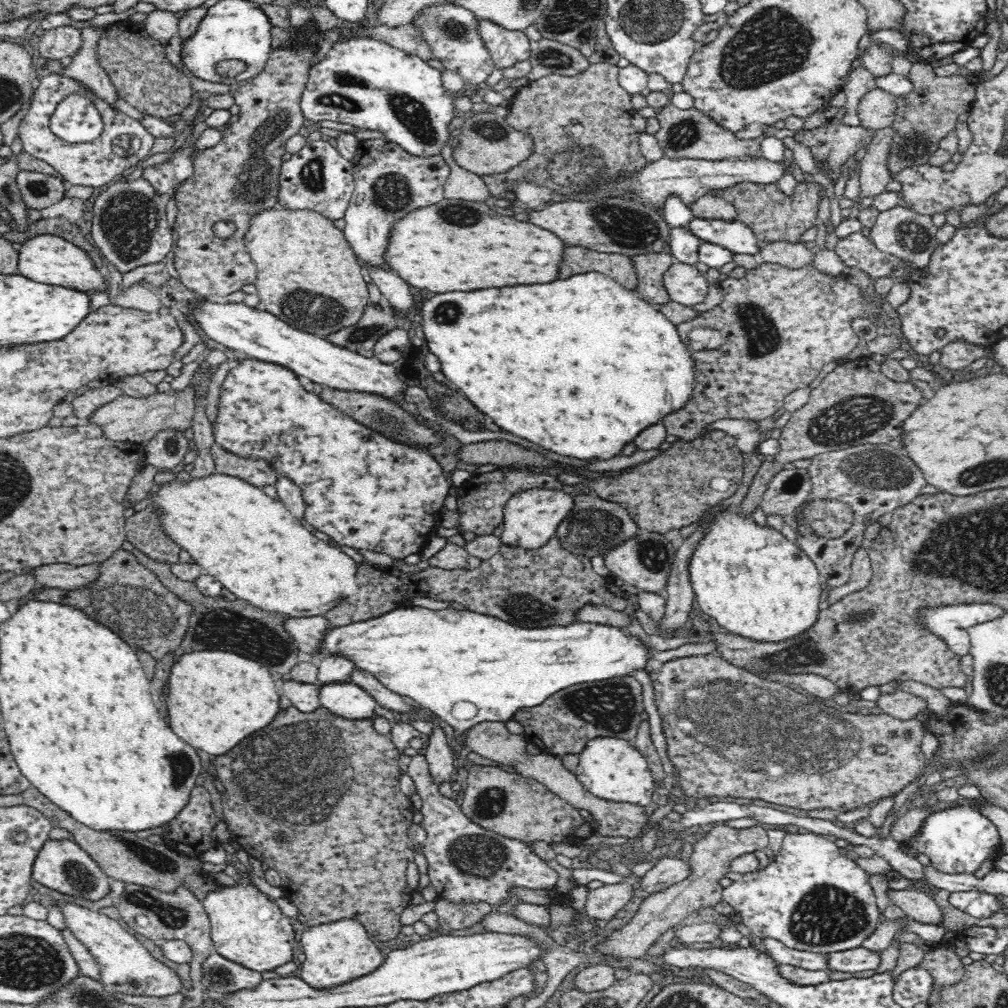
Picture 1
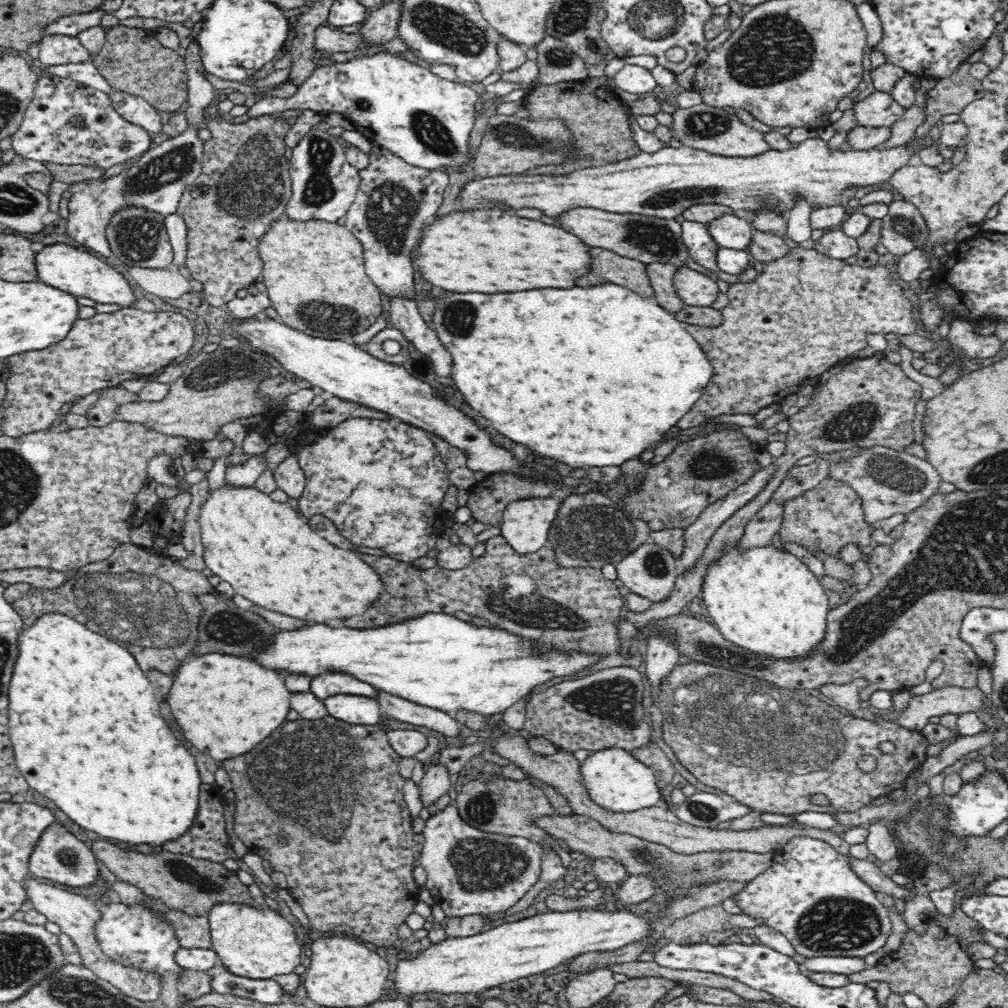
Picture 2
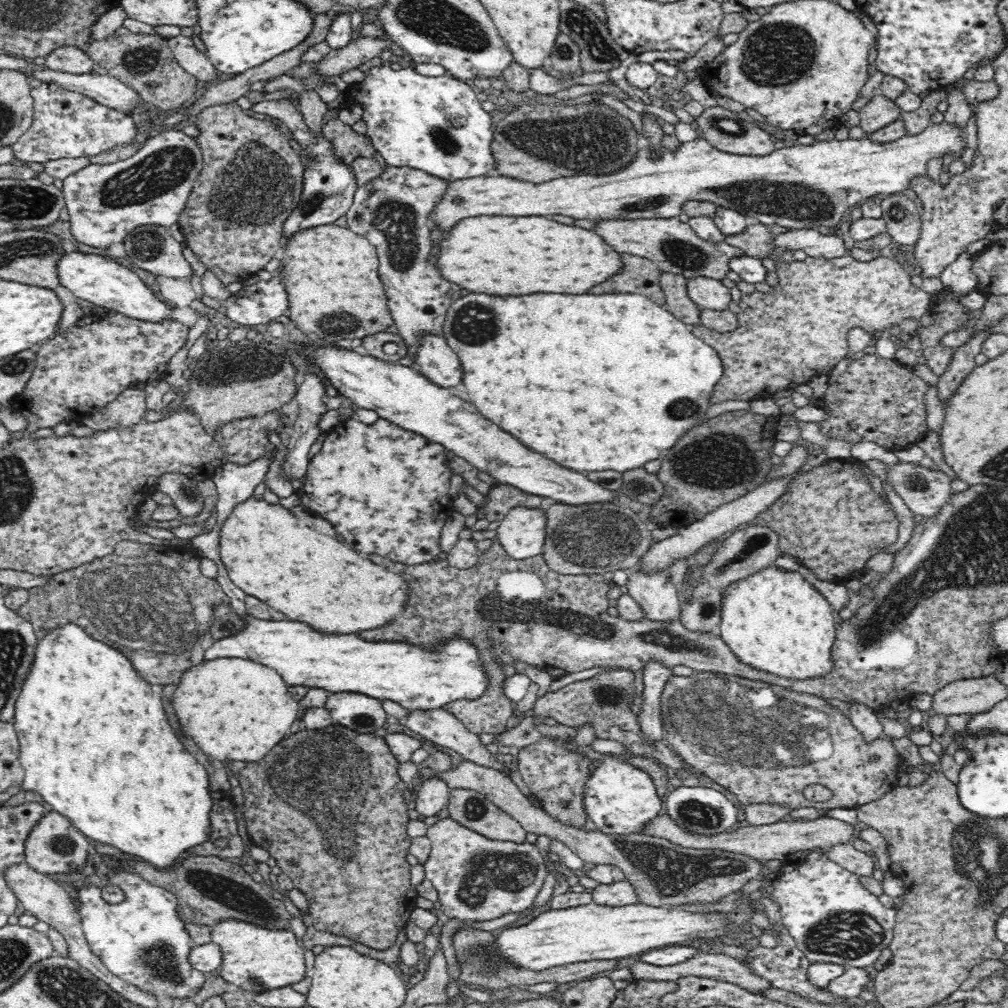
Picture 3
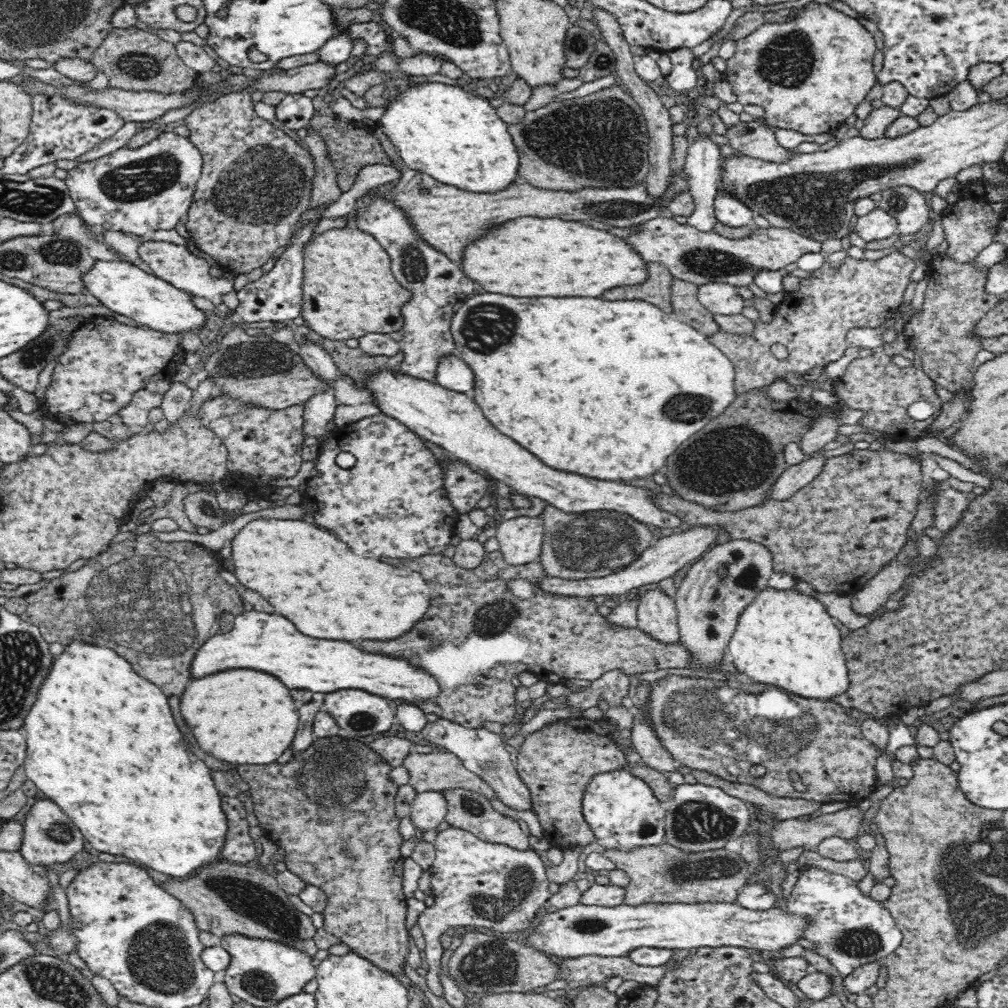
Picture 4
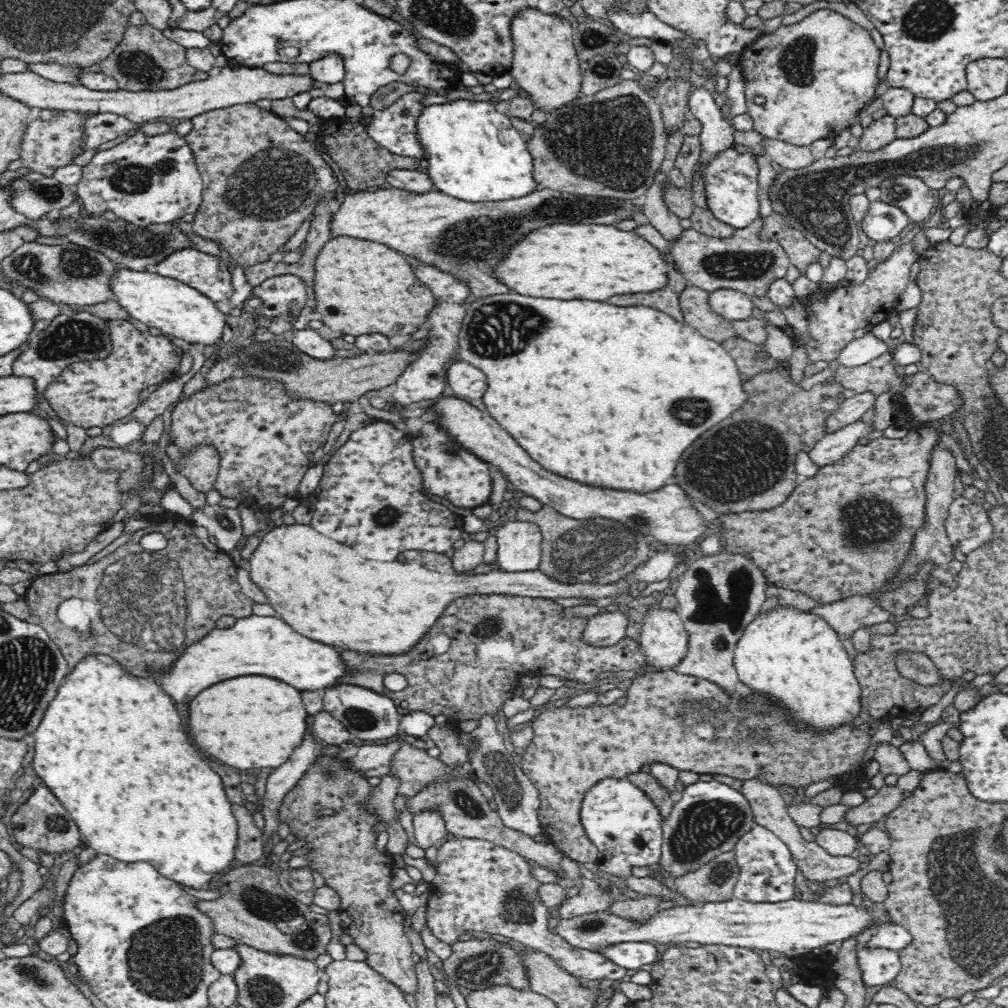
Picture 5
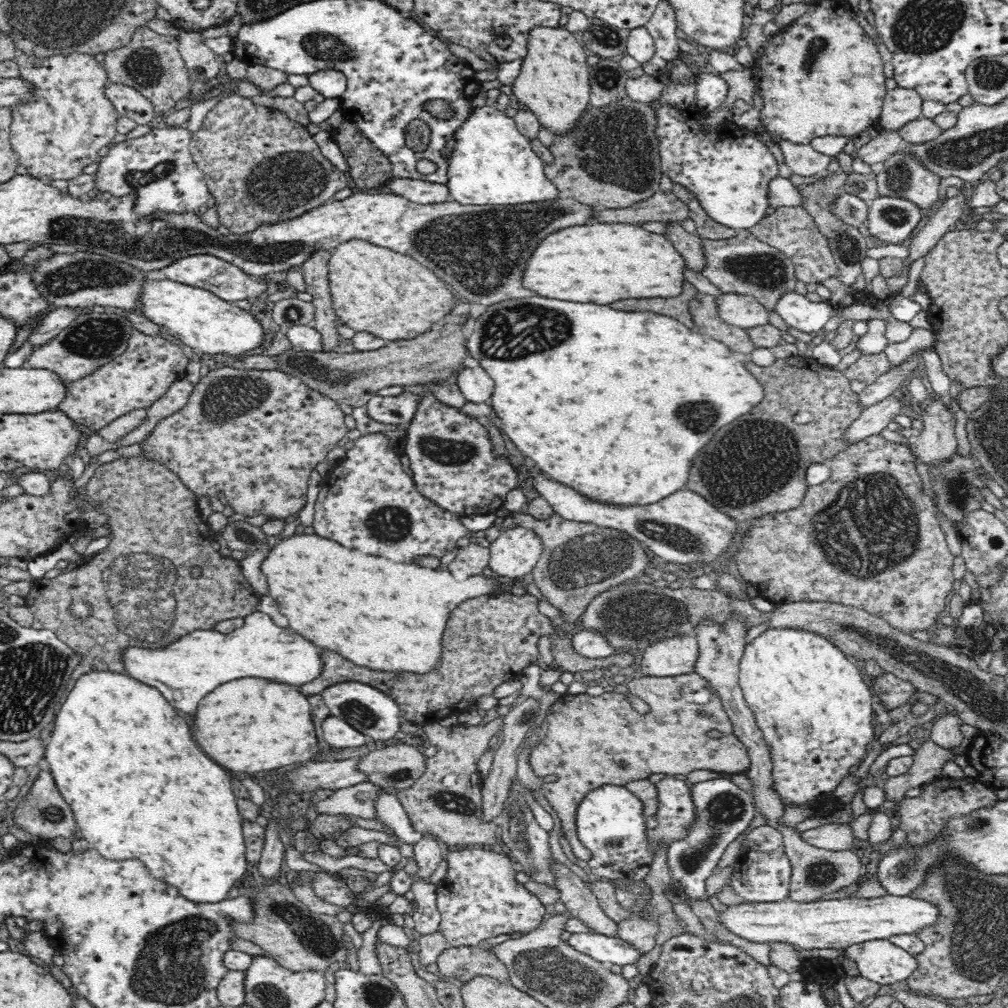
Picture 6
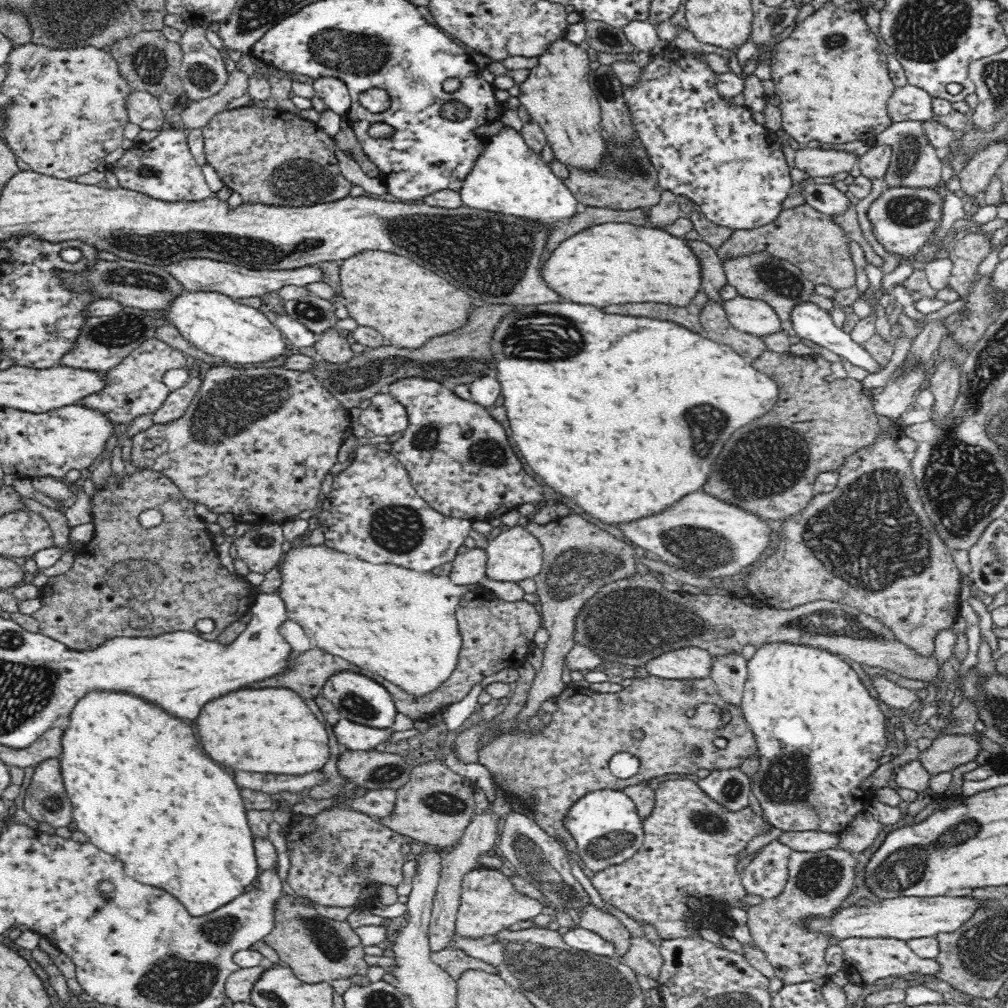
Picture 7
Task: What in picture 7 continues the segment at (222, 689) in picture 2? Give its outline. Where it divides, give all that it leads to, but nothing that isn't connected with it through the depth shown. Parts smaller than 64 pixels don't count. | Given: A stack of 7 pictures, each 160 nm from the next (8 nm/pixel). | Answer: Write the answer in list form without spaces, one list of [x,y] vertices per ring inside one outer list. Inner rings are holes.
[[[262,688],[262,690],[236,690],[226,696],[214,698],[200,716],[196,718],[198,736],[216,762],[230,766],[234,770],[246,772],[274,772],[274,774],[306,774],[312,770],[320,770],[330,760],[328,732],[314,718],[304,700],[288,690],[288,688]]]

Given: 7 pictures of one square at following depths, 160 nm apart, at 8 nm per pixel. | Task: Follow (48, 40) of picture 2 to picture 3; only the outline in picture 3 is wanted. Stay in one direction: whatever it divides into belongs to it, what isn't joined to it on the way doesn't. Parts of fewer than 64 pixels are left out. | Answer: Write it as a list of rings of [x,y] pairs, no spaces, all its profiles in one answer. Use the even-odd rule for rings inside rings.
[[[58,46],[45,56],[45,66],[48,69],[69,74],[93,73],[93,61],[87,51],[78,46]]]

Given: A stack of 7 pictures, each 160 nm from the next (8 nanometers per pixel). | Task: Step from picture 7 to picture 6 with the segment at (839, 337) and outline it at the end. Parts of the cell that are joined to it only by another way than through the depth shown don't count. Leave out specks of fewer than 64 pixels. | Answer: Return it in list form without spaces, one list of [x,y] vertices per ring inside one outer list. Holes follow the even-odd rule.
[[[794,290],[780,294],[775,310],[792,328],[802,332],[816,332],[826,326],[834,306],[828,301],[810,302]]]

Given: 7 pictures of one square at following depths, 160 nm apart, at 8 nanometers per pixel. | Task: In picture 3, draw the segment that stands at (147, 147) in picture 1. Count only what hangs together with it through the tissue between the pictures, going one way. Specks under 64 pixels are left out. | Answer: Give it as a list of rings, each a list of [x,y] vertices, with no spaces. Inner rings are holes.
[[[40,82],[31,89],[32,125],[12,144],[14,156],[22,162],[48,162],[65,158],[96,156],[122,145],[143,141],[136,122],[126,113],[92,101],[90,97],[66,90],[56,83]]]

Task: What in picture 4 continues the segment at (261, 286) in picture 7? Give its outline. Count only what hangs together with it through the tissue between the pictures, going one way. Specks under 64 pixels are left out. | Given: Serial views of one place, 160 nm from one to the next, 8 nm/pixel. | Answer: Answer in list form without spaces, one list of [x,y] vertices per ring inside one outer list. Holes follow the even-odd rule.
[[[147,240],[141,242],[136,251],[140,255],[140,260],[146,263],[147,270],[151,271],[152,274],[164,279],[168,283],[172,283],[172,286],[186,293],[208,298],[214,308],[222,303],[222,294],[228,294],[228,292],[235,290],[233,279],[227,279],[223,276],[212,278],[208,274],[211,264],[205,258],[192,254],[186,245],[167,241]]]

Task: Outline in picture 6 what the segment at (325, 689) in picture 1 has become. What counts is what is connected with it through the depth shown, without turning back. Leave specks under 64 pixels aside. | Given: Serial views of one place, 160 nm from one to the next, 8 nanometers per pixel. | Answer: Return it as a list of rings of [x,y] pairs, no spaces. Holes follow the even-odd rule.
[[[342,682],[328,687],[321,694],[330,715],[345,720],[369,740],[389,741],[400,730],[402,718],[398,704],[391,696],[375,687],[360,682]]]

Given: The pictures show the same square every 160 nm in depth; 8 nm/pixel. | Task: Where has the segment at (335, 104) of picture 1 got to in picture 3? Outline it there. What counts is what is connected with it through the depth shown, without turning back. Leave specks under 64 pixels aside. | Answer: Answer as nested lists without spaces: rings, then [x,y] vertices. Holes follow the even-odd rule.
[[[374,62],[362,67],[361,71],[366,75],[364,81],[347,84],[344,91],[340,91],[338,85],[325,83],[317,89],[317,94],[327,106],[338,100],[345,104],[342,110],[362,106],[361,119],[368,127],[367,136],[386,164],[409,166],[446,181],[484,177],[486,172],[494,170],[494,157],[490,151],[494,128],[492,117],[490,113],[482,110],[471,82],[460,81],[449,75],[424,76],[419,69],[413,70],[405,63],[378,66]]]

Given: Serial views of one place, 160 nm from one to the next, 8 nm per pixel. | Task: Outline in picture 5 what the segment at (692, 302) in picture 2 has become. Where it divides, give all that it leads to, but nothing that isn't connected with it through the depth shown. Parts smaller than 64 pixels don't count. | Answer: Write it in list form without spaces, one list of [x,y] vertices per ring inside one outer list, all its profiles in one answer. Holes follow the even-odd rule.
[[[720,288],[708,294],[708,304],[718,315],[730,320],[746,320],[752,316],[752,300],[747,294],[734,290]]]

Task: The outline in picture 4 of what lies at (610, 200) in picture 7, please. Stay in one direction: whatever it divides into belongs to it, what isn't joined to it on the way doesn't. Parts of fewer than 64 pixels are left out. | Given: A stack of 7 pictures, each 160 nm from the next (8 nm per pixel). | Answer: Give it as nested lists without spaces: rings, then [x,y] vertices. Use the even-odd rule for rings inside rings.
[[[618,83],[610,88],[594,92],[584,98],[572,98],[572,100],[562,100],[562,102],[552,102],[539,110],[526,112],[524,118],[517,124],[507,124],[507,130],[512,138],[512,143],[518,153],[518,179],[530,183],[532,186],[548,190],[580,190],[586,186],[597,186],[598,188],[622,188],[622,186],[634,186],[638,182],[645,180],[648,174],[648,130],[644,115],[640,112],[640,106],[634,101],[624,88]]]

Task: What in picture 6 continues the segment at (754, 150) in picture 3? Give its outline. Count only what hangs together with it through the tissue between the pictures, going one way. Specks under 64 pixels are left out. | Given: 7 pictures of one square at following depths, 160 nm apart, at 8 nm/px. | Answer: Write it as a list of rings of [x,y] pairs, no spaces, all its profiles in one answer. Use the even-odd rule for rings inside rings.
[[[781,140],[778,145],[784,156],[783,162],[794,174],[814,176],[830,164],[830,157],[814,150],[812,145],[798,145],[786,140]]]

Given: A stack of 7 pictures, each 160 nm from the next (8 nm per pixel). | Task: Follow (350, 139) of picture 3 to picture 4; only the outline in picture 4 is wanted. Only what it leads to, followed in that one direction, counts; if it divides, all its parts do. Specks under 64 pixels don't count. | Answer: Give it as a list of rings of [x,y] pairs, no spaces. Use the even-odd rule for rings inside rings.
[[[315,114],[308,126],[316,129],[318,135],[326,141],[327,155],[332,166],[336,169],[337,183],[342,191],[348,190],[354,184],[358,168],[362,168],[366,164],[390,164],[390,158],[382,149],[381,141],[364,125],[340,120],[338,116]]]

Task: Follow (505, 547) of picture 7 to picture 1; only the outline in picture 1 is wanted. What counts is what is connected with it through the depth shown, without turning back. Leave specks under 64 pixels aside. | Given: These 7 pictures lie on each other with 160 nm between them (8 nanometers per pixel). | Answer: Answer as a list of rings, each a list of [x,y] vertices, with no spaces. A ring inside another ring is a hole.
[[[530,488],[515,494],[504,507],[502,544],[524,548],[545,546],[555,536],[557,528],[574,508],[574,505],[572,496],[557,488]]]

